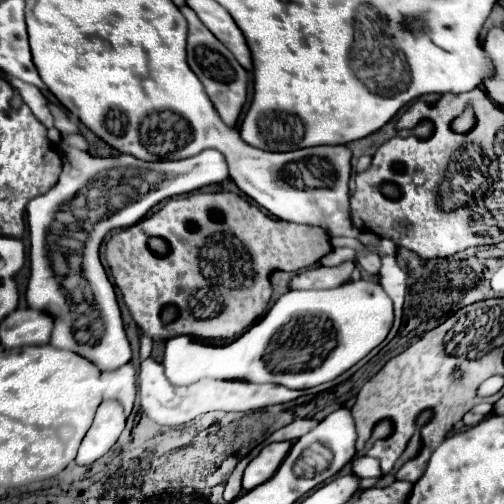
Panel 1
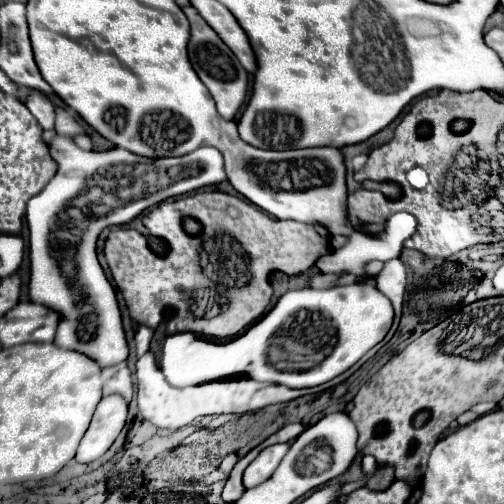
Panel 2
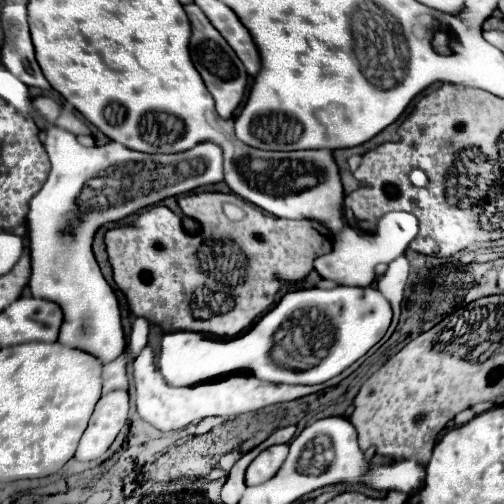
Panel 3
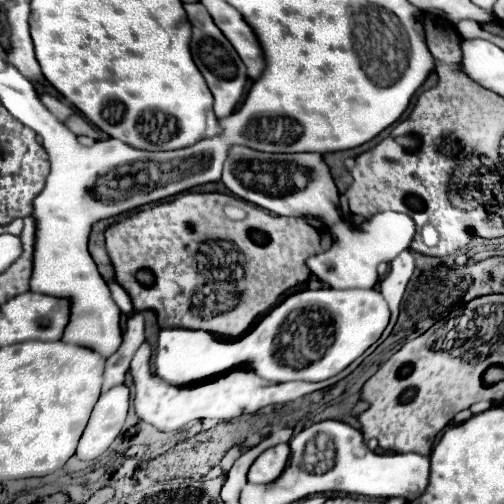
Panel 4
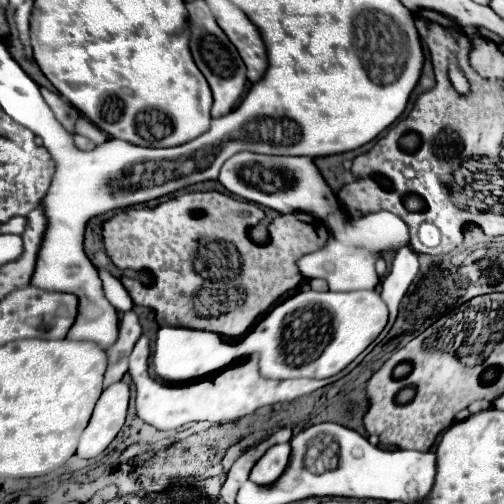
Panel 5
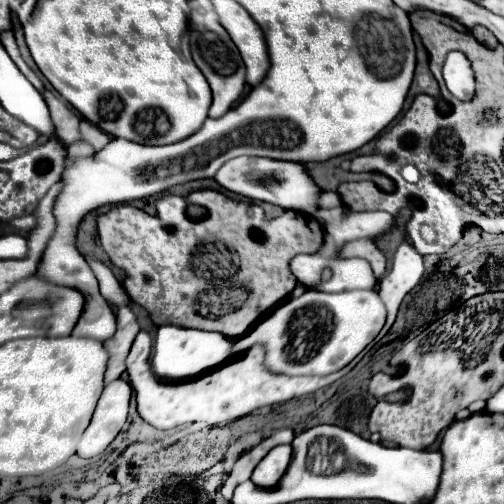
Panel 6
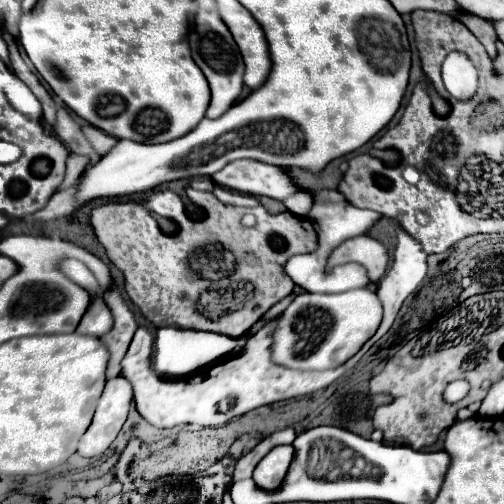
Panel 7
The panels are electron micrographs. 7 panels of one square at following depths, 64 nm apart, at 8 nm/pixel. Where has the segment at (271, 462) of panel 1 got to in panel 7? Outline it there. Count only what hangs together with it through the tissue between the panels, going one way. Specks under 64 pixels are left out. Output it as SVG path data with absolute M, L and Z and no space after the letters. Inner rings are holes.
M276 446L272 448L256 466L254 470L254 482L262 488L262 490L276 490L280 488L286 470L292 462L294 456L294 448L292 446Z

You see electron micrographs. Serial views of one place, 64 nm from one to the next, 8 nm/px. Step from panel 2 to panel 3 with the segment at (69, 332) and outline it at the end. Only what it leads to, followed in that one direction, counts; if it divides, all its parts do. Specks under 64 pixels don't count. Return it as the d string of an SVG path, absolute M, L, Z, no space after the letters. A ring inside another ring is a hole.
M46 126L46 142L48 156L52 162L52 172L42 186L42 190L32 198L32 210L28 212L28 230L30 230L30 260L32 260L32 276L30 276L30 290L34 298L56 302L62 308L64 322L60 326L58 342L68 348L84 350L96 356L102 364L108 364L122 356L126 350L126 340L120 324L120 308L118 298L112 292L110 284L104 280L100 266L92 252L94 234L102 224L118 222L146 206L152 206L164 198L186 194L194 188L222 182L222 150L212 144L204 142L188 152L180 154L156 154L148 156L142 152L134 152L124 148L122 144L110 142L106 146L92 146L84 148L78 144L76 136L64 132L56 126Z

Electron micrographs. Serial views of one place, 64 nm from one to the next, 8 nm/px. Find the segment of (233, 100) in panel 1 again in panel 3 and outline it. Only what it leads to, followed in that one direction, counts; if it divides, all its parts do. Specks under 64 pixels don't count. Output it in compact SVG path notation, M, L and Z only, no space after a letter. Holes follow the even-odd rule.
M188 4L184 6L190 24L192 24L192 40L190 40L190 56L192 62L196 66L196 70L200 72L208 92L214 96L216 100L216 112L222 118L232 118L234 110L240 106L244 92L246 92L246 82L248 82L248 74L242 66L242 62L238 60L238 56L234 54L234 50L228 46L228 42L220 36L220 32L208 22L208 18L204 16L204 12L196 6L196 4Z

